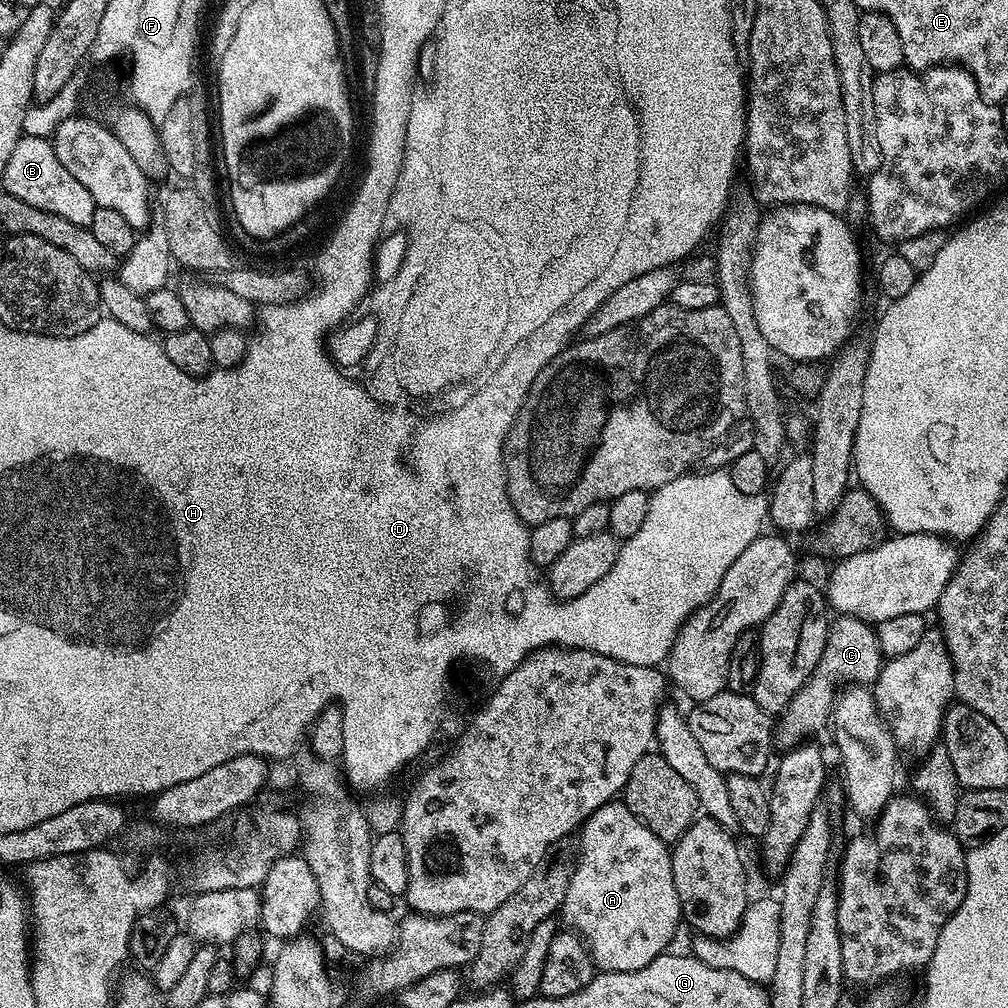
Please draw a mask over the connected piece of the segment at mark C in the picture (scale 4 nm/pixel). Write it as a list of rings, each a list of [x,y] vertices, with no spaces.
[[[837,615],[828,625],[826,646],[822,650],[822,658],[810,674],[808,681],[790,698],[790,702],[779,713],[774,724],[774,740],[781,749],[795,748],[796,745],[805,743],[815,732],[829,727],[832,718],[832,707],[842,685],[872,686],[875,685],[878,674],[882,670],[886,657],[878,646],[876,629],[866,623],[862,618]]]

